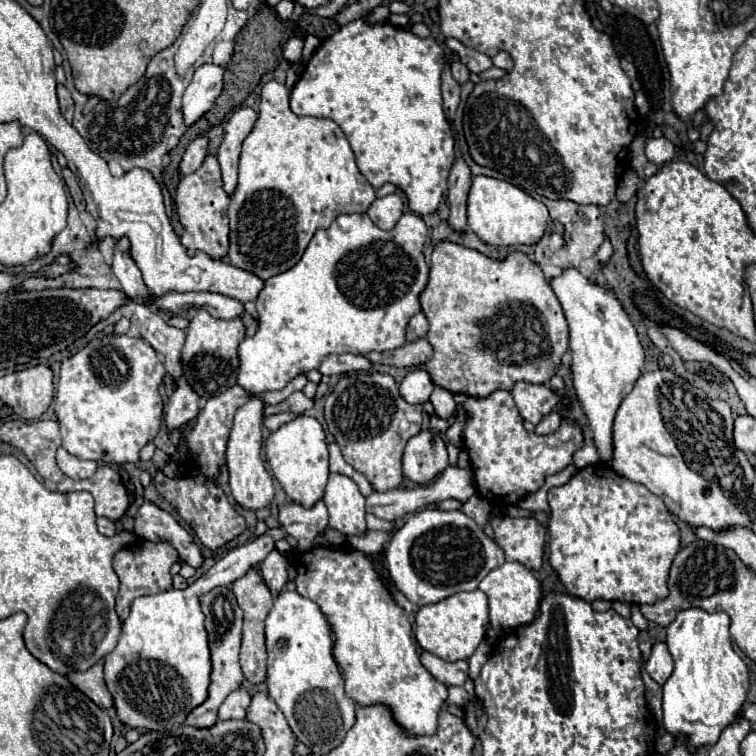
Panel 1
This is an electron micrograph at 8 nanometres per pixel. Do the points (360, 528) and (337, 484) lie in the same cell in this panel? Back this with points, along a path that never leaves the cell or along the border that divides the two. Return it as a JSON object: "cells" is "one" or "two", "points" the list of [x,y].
{"cells":"one","points":[[360,525],[343,509]]}

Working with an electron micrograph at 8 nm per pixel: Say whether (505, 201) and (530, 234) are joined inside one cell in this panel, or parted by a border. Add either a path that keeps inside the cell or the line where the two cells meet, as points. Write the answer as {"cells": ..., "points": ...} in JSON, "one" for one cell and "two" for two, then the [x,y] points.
{"cells":"one","points":[[511,222]]}

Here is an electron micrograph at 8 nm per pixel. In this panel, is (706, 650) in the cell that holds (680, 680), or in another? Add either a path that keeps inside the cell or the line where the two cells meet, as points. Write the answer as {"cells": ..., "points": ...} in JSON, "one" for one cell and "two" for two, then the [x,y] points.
{"cells":"one","points":[[698,691],[697,662]]}

